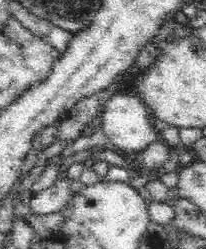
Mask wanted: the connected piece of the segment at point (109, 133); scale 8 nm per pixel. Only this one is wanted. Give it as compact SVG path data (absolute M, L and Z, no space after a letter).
M114 94L105 104L102 128L111 143L121 150L145 150L160 141L154 117L138 95Z

